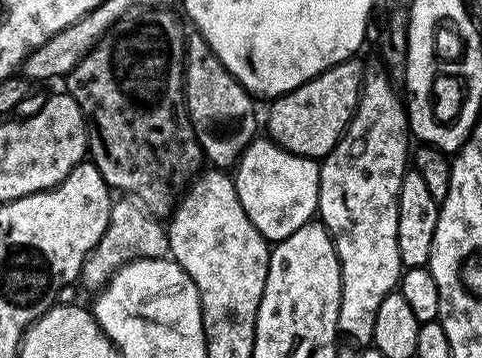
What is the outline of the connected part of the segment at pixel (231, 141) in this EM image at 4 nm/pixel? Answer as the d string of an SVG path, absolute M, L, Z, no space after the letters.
M197 35L187 36L186 39L186 72L184 74L184 88L186 91L186 115L190 119L190 126L194 128L194 139L201 145L205 160L213 168L230 171L238 164L238 158L256 139L254 133L260 129L260 113L254 110L255 98L236 78L216 59L216 51L208 47L208 43Z

